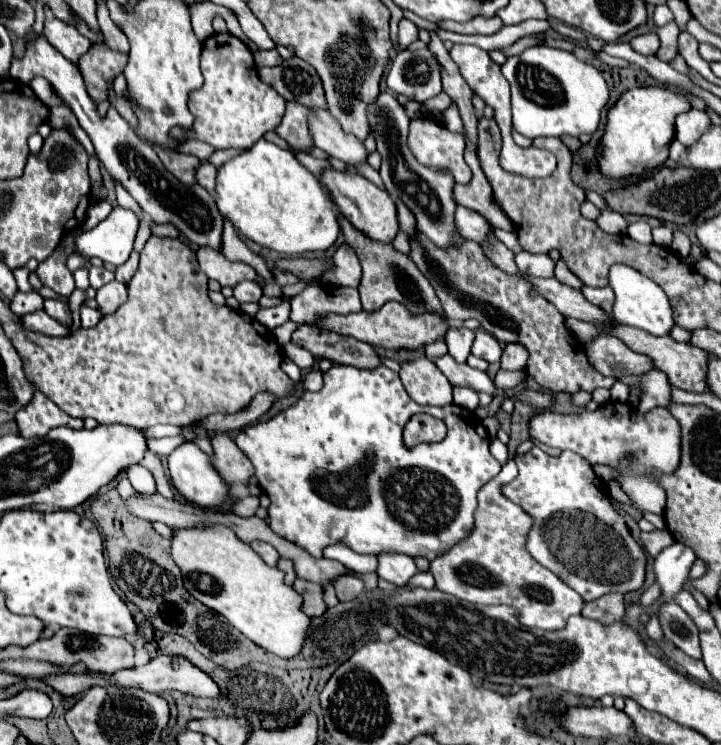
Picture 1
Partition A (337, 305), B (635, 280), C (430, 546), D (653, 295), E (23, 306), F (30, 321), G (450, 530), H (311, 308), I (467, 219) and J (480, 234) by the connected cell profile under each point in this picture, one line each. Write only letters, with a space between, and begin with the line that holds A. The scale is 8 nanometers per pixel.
A H
B D
C G
E
F
I J

